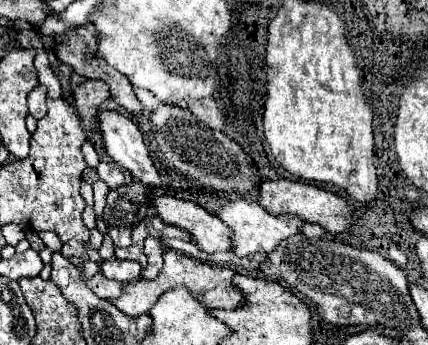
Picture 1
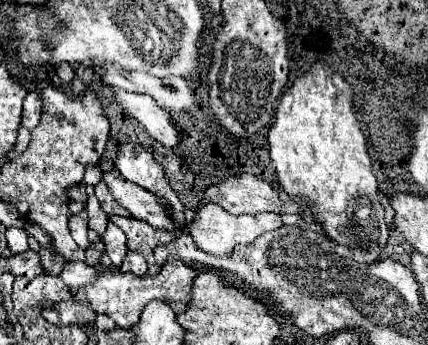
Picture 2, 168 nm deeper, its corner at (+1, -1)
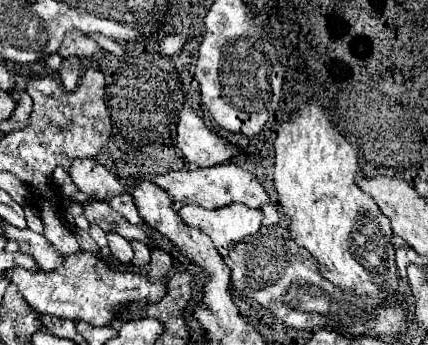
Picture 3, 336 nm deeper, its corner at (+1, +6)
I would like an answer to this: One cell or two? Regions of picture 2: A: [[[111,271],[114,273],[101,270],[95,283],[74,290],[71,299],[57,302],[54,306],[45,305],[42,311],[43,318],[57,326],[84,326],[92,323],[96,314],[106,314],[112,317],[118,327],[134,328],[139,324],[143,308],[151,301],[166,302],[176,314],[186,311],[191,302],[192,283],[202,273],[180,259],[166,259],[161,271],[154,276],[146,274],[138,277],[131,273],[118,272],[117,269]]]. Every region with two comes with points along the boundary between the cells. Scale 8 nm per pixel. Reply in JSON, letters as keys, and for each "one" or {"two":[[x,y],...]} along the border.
{"A":"one"}

